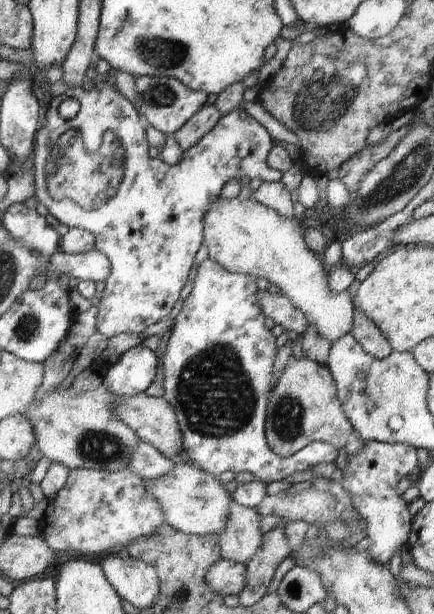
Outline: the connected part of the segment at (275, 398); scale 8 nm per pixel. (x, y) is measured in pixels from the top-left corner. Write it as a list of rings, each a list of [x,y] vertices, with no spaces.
[[[292,355],[277,378],[267,402],[265,422],[265,439],[274,454],[285,459],[314,441],[331,444],[336,450],[348,444],[354,428],[343,413],[334,379],[325,365]]]

